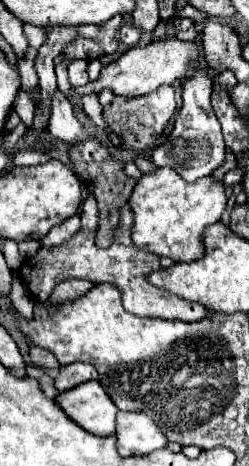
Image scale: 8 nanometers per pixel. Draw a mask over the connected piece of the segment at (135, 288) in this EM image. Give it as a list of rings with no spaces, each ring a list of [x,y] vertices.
[[[90,194],[84,200],[82,206],[82,226],[80,230],[66,242],[62,242],[60,246],[52,246],[52,248],[40,248],[36,252],[34,258],[26,258],[22,268],[20,268],[20,276],[24,280],[24,286],[30,290],[32,298],[38,302],[44,302],[52,288],[64,280],[70,278],[80,278],[80,280],[90,280],[92,284],[100,284],[100,282],[112,282],[114,286],[118,286],[120,294],[122,294],[122,302],[124,308],[136,316],[152,316],[152,318],[164,318],[164,320],[182,320],[182,322],[198,322],[204,318],[212,318],[216,312],[204,308],[198,302],[190,302],[184,300],[164,288],[156,288],[152,286],[146,276],[150,272],[160,270],[160,256],[140,250],[134,246],[132,242],[132,222],[134,222],[134,214],[130,204],[126,202],[120,208],[120,222],[114,230],[114,242],[108,250],[98,250],[94,244],[96,232],[98,232],[98,206],[96,206],[96,198]]]

